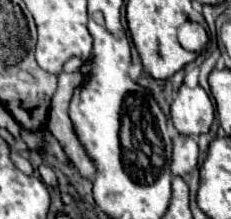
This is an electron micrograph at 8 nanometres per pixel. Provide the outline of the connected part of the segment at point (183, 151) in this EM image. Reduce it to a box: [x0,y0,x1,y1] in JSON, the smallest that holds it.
[171,134,199,176]

